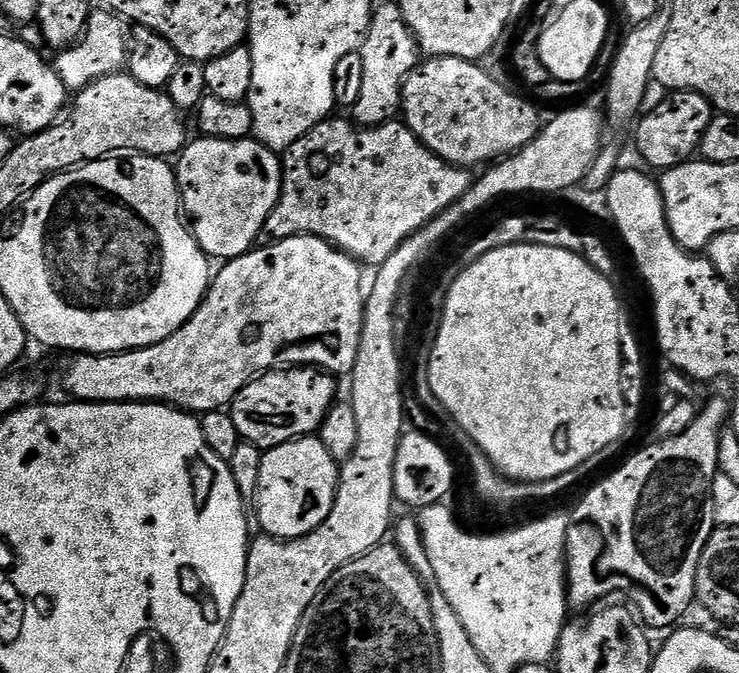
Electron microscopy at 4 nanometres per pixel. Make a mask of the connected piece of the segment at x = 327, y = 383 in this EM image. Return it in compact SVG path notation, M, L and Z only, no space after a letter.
M288 366L283 370L273 370L257 376L233 398L230 405L234 426L238 426L241 441L248 443L249 440L250 443L257 444L260 450L267 450L319 433L320 423L338 400L336 380L335 375L311 366Z

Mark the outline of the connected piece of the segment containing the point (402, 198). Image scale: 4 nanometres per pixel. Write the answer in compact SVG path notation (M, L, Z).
M348 118L336 119L324 120L283 153L280 197L270 218L266 218L263 235L272 242L291 236L320 236L365 265L379 266L406 242L406 238L462 199L473 177L465 169L448 164L432 153L403 122L367 129Z

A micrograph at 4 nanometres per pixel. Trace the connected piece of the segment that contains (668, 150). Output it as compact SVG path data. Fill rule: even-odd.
M672 90L664 97L658 110L644 112L639 117L640 125L636 128L636 148L640 156L649 164L649 169L663 170L673 168L693 159L699 149L702 134L706 134L706 126L710 126L714 109L702 94Z

